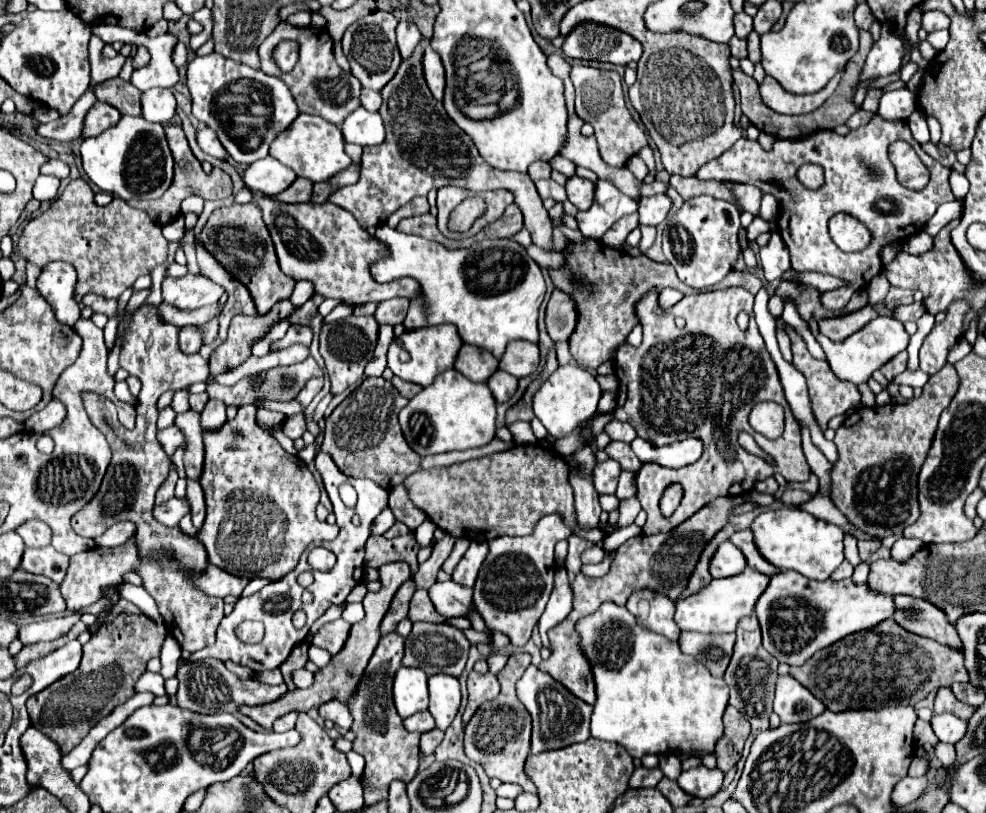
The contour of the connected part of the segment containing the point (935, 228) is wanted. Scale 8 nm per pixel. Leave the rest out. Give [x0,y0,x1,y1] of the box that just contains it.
[924,200,962,236]

